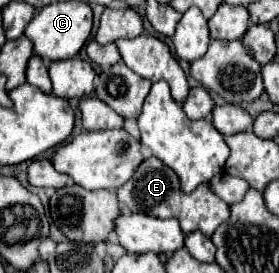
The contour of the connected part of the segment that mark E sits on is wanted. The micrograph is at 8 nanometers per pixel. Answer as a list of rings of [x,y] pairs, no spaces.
[[[154,156],[144,160],[136,174],[132,176],[132,180],[128,184],[124,184],[118,192],[118,202],[122,206],[126,206],[130,212],[144,212],[156,218],[176,218],[180,222],[180,228],[184,234],[190,234],[194,230],[200,230],[204,236],[212,236],[214,230],[228,220],[228,204],[224,200],[220,200],[210,188],[208,184],[198,186],[194,192],[184,194],[180,192],[178,186],[178,176],[160,160],[156,160]]]

